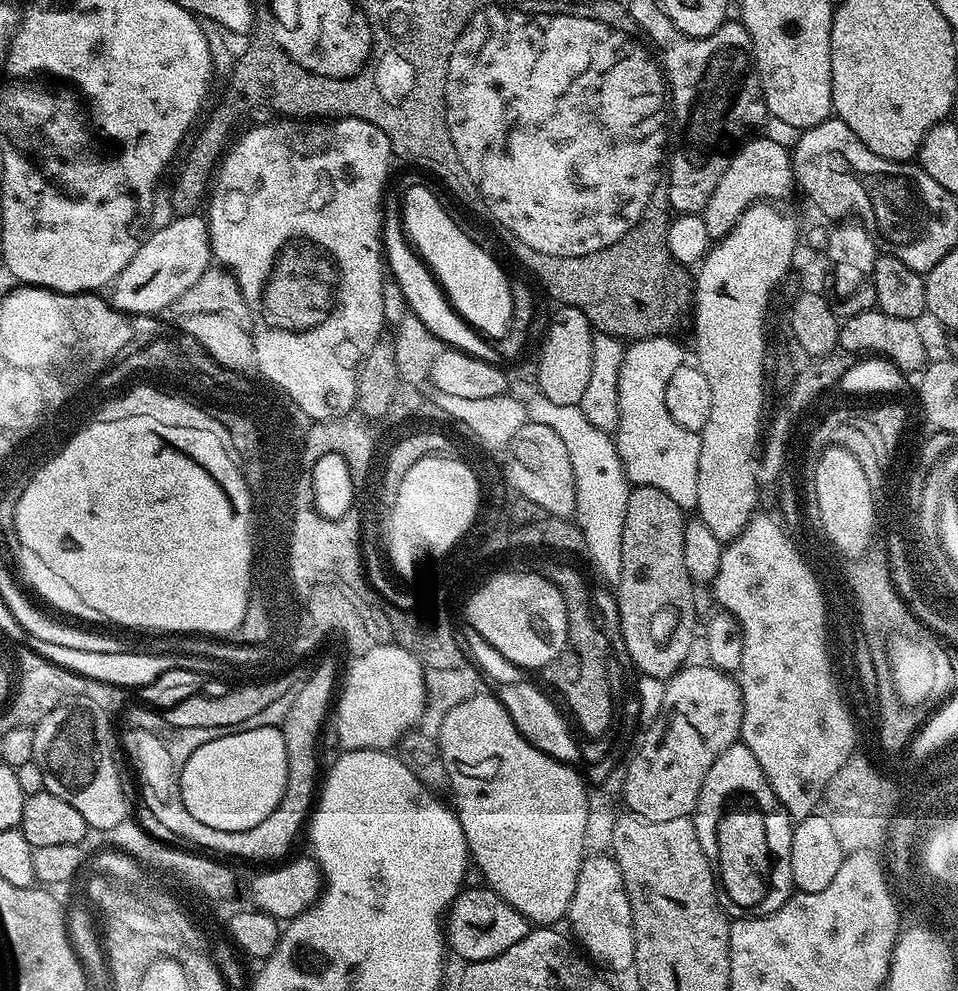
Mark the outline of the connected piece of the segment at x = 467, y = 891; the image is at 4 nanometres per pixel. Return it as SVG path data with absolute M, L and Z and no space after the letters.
M479 886L480 888L465 887L456 896L456 901L446 913L446 944L456 956L461 956L461 961L471 962L473 960L489 960L514 946L514 942L522 942L530 931L530 922L510 902L503 900L493 888Z

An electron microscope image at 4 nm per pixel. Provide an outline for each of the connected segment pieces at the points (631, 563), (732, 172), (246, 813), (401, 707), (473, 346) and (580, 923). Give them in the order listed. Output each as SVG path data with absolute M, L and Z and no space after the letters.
M654 486L633 487L628 494L626 502L626 522L622 526L622 574L619 580L614 584L614 595L616 597L616 606L620 615L620 626L622 638L625 639L626 650L629 652L629 658L632 660L637 673L653 676L656 680L667 681L675 672L685 667L688 655L692 652L692 639L697 639L698 624L696 628L696 600L692 597L692 588L694 582L689 578L686 570L686 562L682 562L682 546L684 545L684 525L686 523L686 512L678 506L662 490L654 490Z
M762 134L757 135L757 140L752 139L745 139L737 147L741 148L729 155L726 170L722 178L718 178L718 186L714 186L714 194L710 194L708 205L704 207L702 215L713 241L722 239L752 204L780 202L783 196L794 192L796 178L789 149L778 146L778 142L770 142Z
M256 720L244 724L247 731L241 736L216 740L208 748L200 748L184 772L184 792L180 800L188 800L188 808L216 828L249 828L258 826L268 812L274 811L282 798L287 772L287 754L284 733L279 727L252 730Z
M395 642L366 650L353 660L356 661L349 666L348 673L345 676L343 673L342 687L334 704L336 736L341 744L339 747L344 750L391 749L402 733L415 729L419 725L416 723L424 716L424 704L429 703L424 685L426 669Z
M385 207L382 212L382 252L386 257L386 268L391 279L402 286L402 294L406 294L411 315L420 319L429 331L453 349L468 353L487 364L499 365L500 352L481 333L477 332L455 308L448 302L444 289L436 282L427 264L416 255L404 230L404 221L399 207Z
M605 853L590 854L580 866L578 882L575 884L574 898L568 908L567 921L574 932L577 943L586 948L585 953L597 966L614 972L631 971L636 960L636 939L633 936L632 911L629 898L625 892L624 879L615 859Z

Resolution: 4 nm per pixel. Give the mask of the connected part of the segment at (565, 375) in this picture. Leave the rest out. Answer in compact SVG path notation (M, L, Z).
M563 306L555 310L540 348L540 365L536 368L536 380L540 383L538 392L550 398L550 402L558 402L558 406L579 405L589 385L594 329L582 310Z

